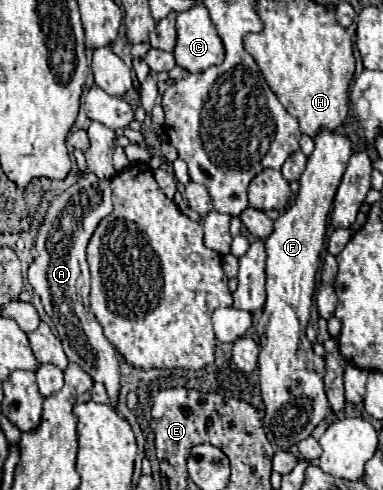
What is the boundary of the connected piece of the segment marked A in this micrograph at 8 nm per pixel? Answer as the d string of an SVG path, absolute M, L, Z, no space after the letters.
M88 174L50 202L36 232L34 262L28 268L28 282L40 296L46 314L52 318L68 360L82 366L94 382L104 384L108 398L116 408L120 392L120 362L114 346L106 340L102 326L90 312L90 272L86 264L88 240L98 222L112 212L110 196L110 182L100 180L96 174Z

